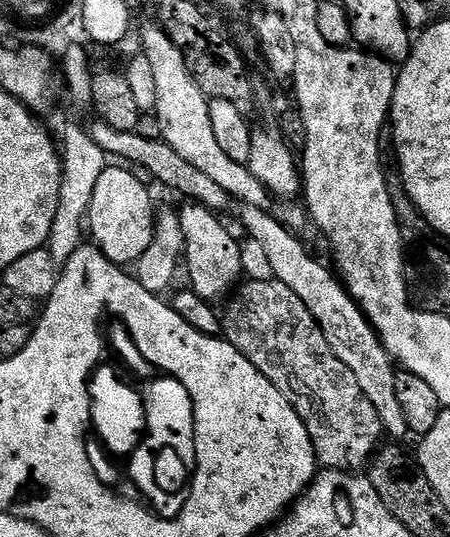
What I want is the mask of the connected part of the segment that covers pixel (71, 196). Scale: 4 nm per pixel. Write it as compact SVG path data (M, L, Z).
M71 125L63 133L63 145L61 141L61 160L63 162L63 182L59 192L59 206L57 215L53 219L49 248L51 258L56 263L62 263L77 251L85 241L85 218L91 211L93 199L93 187L97 187L97 179L109 167L109 158L106 153L93 143L90 132L79 125Z

